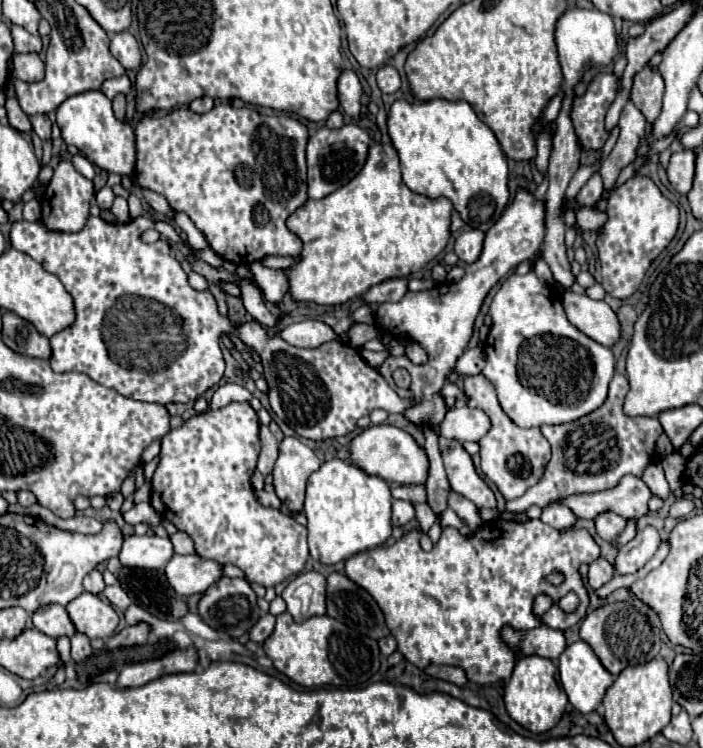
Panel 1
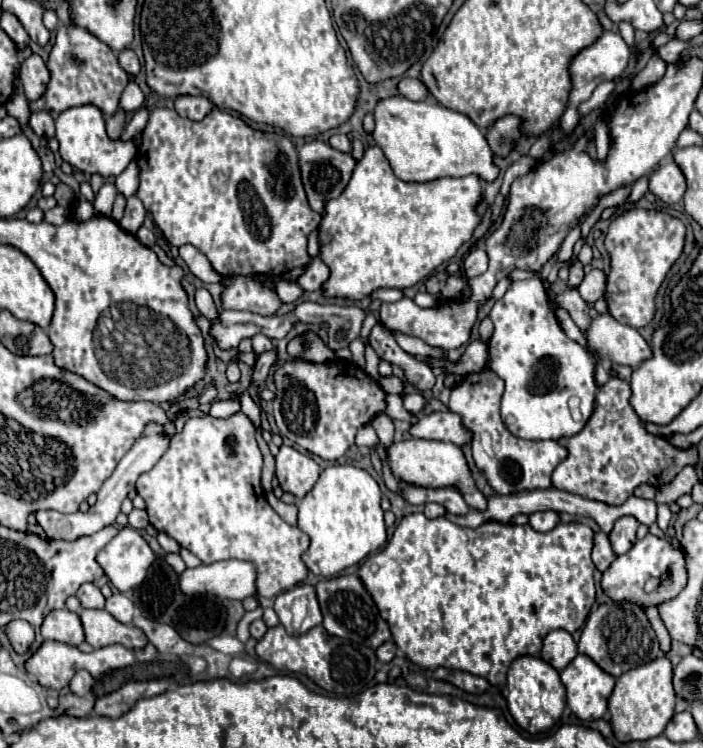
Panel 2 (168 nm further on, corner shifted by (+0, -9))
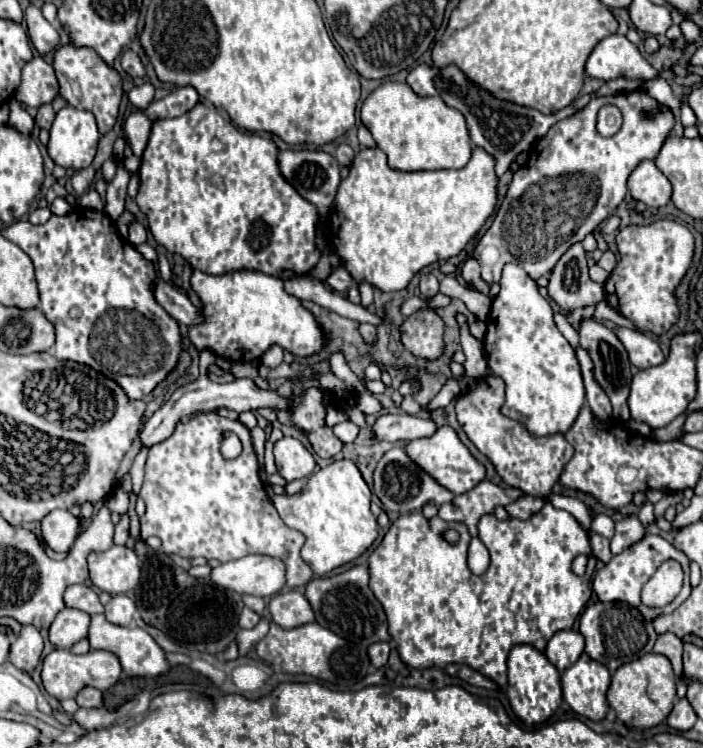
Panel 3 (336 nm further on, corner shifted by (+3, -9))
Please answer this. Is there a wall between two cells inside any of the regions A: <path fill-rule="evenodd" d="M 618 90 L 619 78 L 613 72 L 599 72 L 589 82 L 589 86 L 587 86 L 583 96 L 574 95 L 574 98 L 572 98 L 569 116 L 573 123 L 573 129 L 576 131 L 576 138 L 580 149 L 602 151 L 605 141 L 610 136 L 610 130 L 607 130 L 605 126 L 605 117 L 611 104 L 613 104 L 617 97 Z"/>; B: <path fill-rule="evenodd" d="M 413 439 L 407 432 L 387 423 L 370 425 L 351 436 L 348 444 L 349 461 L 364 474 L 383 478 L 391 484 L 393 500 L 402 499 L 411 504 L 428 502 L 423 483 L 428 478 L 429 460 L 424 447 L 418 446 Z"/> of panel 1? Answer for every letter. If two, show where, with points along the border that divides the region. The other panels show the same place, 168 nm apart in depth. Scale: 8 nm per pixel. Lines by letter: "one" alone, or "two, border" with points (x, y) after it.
A: one
B: two, border (422, 483), (399, 485), (394, 483), (392, 485)

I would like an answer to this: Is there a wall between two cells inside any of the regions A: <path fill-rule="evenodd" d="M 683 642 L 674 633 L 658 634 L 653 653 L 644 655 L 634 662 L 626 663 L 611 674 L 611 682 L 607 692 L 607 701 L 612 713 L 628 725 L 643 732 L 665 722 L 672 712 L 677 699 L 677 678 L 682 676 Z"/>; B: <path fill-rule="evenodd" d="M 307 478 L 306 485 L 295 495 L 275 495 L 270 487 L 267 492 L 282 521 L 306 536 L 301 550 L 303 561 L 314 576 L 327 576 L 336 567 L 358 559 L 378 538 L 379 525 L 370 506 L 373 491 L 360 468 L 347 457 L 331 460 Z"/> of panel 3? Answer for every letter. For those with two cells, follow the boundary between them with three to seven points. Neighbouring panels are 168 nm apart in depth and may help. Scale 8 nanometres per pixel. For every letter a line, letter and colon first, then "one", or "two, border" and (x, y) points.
A: two, border (653, 653), (662, 654), (669, 661), (673, 671), (678, 676)
B: one

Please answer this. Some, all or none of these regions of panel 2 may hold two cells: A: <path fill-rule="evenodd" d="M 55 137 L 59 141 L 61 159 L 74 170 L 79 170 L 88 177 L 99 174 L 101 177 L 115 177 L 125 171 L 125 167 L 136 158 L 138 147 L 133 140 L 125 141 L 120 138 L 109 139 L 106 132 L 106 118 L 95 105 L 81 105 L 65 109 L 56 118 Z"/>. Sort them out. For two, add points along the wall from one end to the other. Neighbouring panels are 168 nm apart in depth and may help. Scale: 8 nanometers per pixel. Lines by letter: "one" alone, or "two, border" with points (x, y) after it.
A: one

